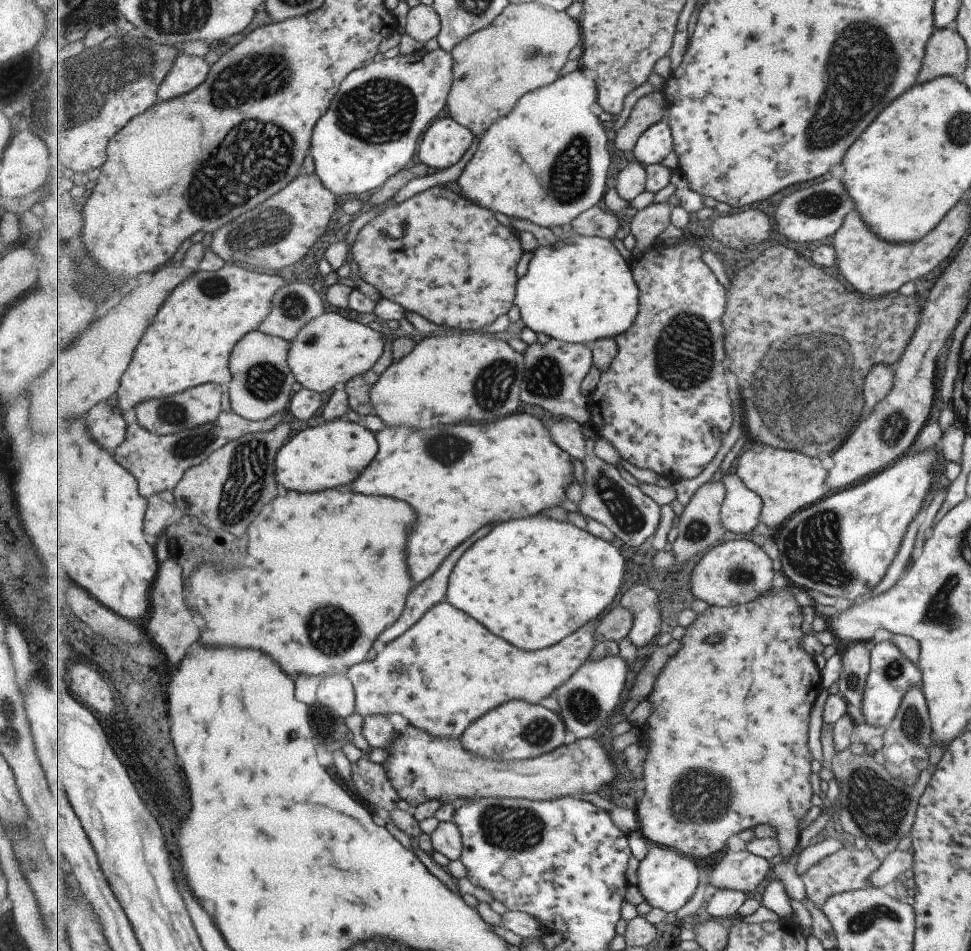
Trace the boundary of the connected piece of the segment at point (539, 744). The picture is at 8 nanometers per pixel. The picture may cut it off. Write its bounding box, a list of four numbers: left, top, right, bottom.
[462,700,568,761]

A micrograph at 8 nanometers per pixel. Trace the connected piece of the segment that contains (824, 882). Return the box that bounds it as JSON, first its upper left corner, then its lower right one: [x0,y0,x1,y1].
[803,846,881,910]

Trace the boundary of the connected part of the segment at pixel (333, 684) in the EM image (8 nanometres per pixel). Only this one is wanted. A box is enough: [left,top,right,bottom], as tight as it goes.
[319,675,357,719]

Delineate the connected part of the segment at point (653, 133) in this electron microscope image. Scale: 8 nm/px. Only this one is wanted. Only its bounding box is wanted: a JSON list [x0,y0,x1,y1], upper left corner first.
[635,120,676,165]

